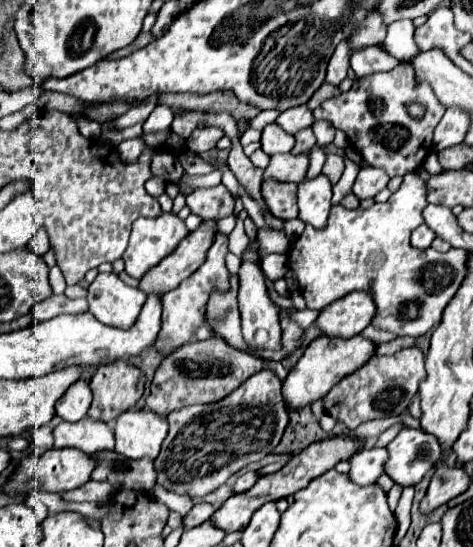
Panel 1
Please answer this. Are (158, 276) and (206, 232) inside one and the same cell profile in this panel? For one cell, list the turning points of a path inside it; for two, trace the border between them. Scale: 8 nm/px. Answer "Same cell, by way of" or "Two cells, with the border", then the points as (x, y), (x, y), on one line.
Same cell, by way of (158, 272)

